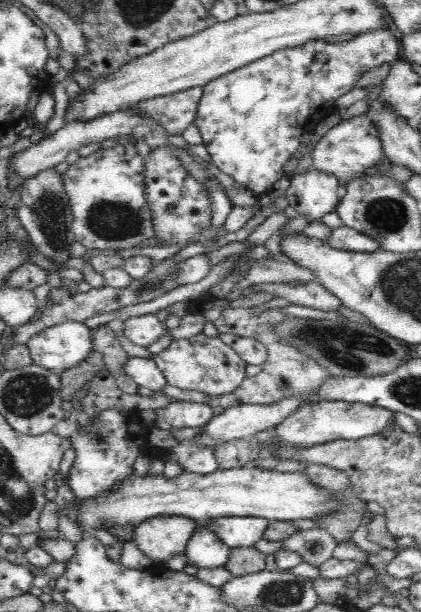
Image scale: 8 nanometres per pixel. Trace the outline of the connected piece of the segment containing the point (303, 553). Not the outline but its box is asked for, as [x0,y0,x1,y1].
[282,527,337,566]

